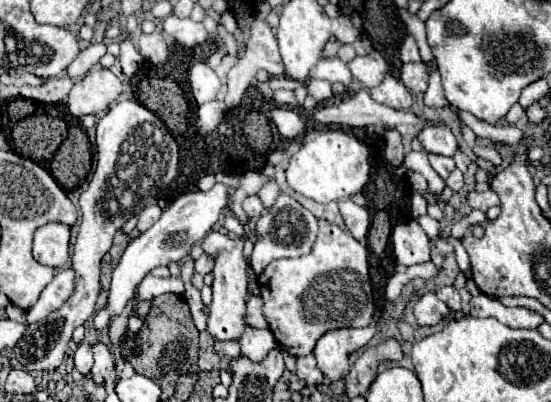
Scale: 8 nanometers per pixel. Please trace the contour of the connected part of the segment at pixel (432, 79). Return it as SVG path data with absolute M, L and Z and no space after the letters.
M431 63L431 75L429 75L429 87L425 91L425 103L431 103L429 107L447 107L443 87L441 87L441 77L437 73L435 63Z

